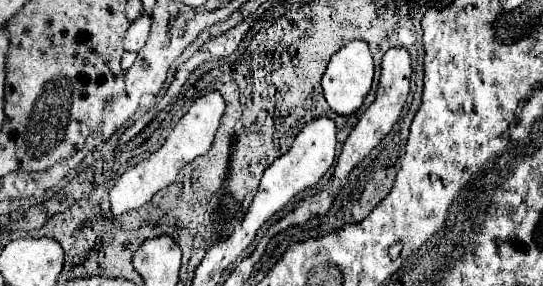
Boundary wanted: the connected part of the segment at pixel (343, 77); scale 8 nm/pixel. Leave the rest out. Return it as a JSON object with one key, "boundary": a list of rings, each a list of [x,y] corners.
{"boundary":[[[352,40],[348,42],[346,46],[342,46],[328,62],[328,68],[322,76],[322,90],[324,90],[324,98],[328,100],[330,108],[336,112],[336,114],[354,114],[370,86],[372,86],[372,74],[374,74],[374,62],[372,62],[372,54],[370,54],[370,48],[364,40]]]}

